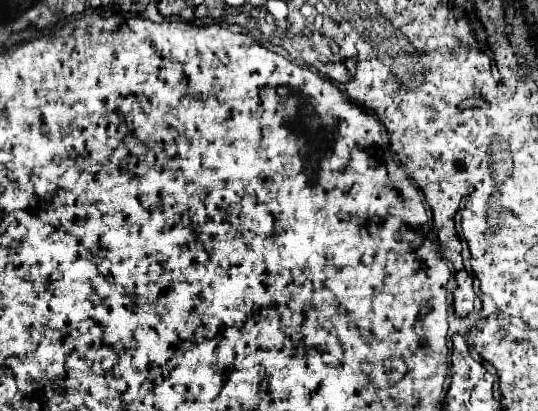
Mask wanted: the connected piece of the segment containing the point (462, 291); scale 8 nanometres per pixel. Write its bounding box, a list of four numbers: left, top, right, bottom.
[453,270,482,317]

